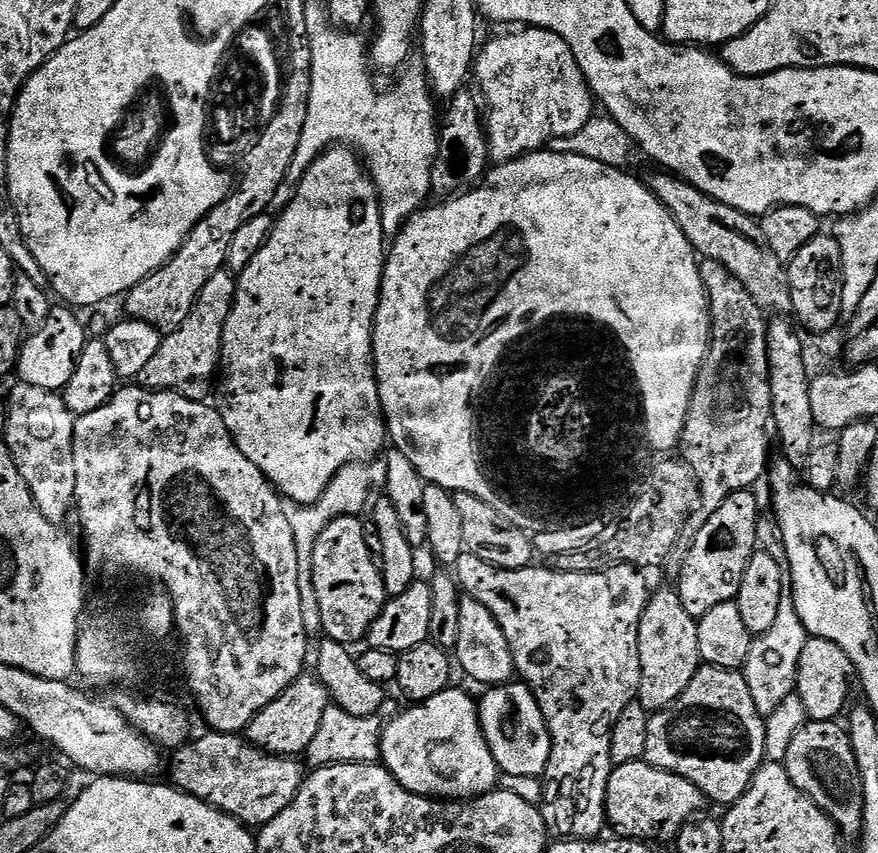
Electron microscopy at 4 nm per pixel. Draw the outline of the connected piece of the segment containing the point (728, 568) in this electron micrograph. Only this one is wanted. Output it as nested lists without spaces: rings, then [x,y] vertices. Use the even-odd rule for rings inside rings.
[[[755,491],[732,492],[718,506],[715,514],[703,521],[704,525],[696,532],[692,545],[688,548],[688,557],[680,568],[680,585],[678,591],[682,598],[682,606],[694,617],[705,616],[714,606],[722,606],[722,602],[735,600],[740,592],[742,580],[746,574],[746,566],[750,566],[750,558],[758,551],[756,535],[760,532],[760,504],[756,501]]]

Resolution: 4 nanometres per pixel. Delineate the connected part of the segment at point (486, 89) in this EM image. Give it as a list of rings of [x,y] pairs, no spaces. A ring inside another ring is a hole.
[[[525,27],[517,36],[500,36],[479,49],[474,60],[474,80],[480,83],[479,95],[486,109],[488,155],[496,164],[547,149],[553,140],[578,134],[594,115],[594,97],[584,79],[570,45],[549,28]]]

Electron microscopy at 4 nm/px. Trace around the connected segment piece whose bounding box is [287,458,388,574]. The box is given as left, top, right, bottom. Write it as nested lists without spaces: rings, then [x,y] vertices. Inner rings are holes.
[[[377,458],[366,464],[351,464],[338,470],[338,474],[334,474],[330,486],[322,494],[322,498],[318,498],[316,504],[292,506],[287,509],[290,530],[294,530],[294,540],[298,546],[298,566],[301,573],[311,573],[314,546],[318,542],[318,538],[322,538],[322,530],[326,530],[326,526],[330,526],[330,522],[343,516],[359,517],[360,511],[364,507],[364,511],[369,507],[370,501],[373,499],[372,492],[378,491],[379,488],[381,491],[387,482],[386,463],[383,459]]]

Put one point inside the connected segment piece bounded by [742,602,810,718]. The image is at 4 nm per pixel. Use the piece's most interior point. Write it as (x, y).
(771, 670)

